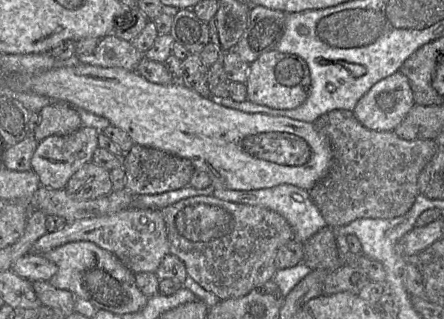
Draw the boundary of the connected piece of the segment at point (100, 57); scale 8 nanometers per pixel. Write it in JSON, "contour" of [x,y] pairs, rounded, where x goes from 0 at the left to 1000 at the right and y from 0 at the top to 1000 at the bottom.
{"contour":[[[255,103],[225,122],[214,157],[200,172],[176,172],[173,194],[236,213],[268,210],[306,223],[324,166],[309,157],[295,135],[266,119]]]}

